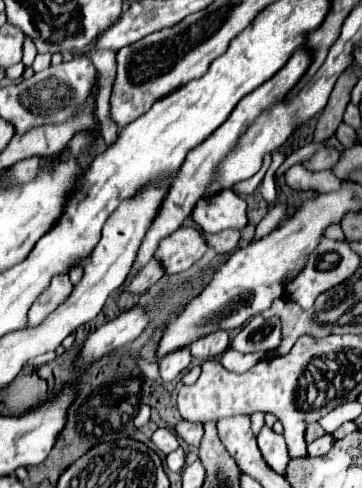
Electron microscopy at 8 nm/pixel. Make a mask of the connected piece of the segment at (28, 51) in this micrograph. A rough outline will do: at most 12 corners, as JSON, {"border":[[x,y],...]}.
{"border":[[24,35],[24,63],[30,67],[36,57],[32,37]]}

